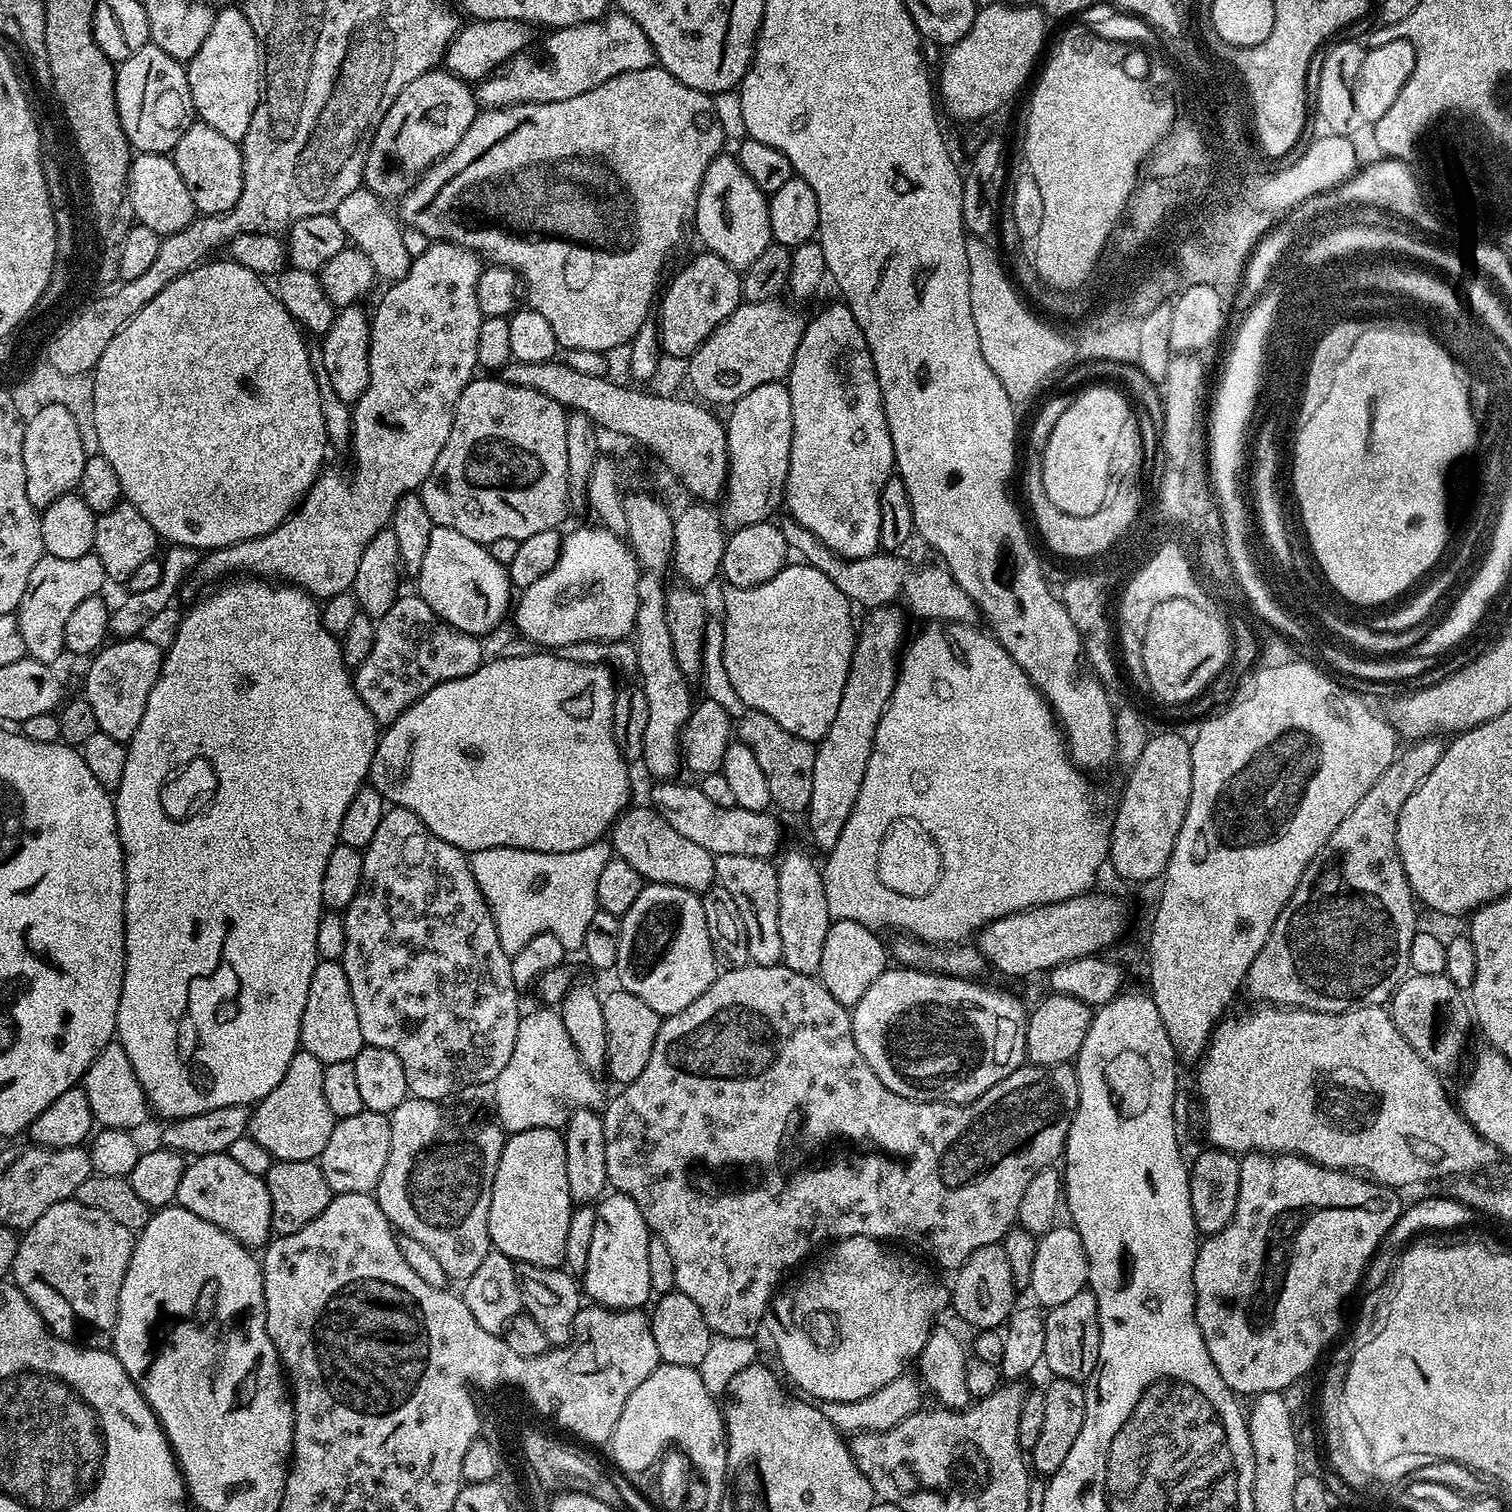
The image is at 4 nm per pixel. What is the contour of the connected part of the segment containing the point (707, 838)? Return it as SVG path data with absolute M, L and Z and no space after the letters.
M653 783L651 807L662 818L666 818L666 822L670 822L670 826L674 826L678 834L690 838L690 842L698 842L702 850L715 857L722 854L750 854L765 858L775 857L781 851L780 824L772 814L718 806L710 802L710 798L706 798L706 794L702 794L702 790L695 783L676 783Z

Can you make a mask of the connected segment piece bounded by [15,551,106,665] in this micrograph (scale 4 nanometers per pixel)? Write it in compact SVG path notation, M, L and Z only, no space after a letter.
M90 551L82 558L54 558L45 554L38 566L30 570L26 594L22 594L22 602L15 613L28 656L43 664L55 665L56 659L66 652L64 631L70 613L78 606L78 602L86 602L86 598L97 595L103 584L106 584L106 577L102 562L98 562L95 552Z

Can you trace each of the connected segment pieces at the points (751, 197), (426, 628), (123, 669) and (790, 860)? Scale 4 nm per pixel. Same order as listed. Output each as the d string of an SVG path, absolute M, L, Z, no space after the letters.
M735 155L715 156L702 178L696 203L694 232L700 235L703 247L722 258L732 268L743 270L762 255L762 250L773 243L770 230L769 197L754 184L754 178L742 170Z
M401 595L383 618L376 621L374 646L370 646L366 662L354 672L356 693L372 717L387 726L427 692L434 690L434 686L474 674L486 660L480 643L477 637L440 620L420 595Z
M143 638L117 639L112 643L91 657L82 696L90 702L94 718L98 718L99 731L127 742L134 730L138 730L138 722L142 722L142 714L146 714L146 698L150 698L150 690L160 677L162 649Z
M796 848L786 852L779 857L776 864L776 873L778 874L778 934L782 937L782 963L798 974L816 976L820 971L820 963L822 962L822 942L826 942L830 923L828 907L826 906L824 874L821 865L815 864L806 853L799 852Z

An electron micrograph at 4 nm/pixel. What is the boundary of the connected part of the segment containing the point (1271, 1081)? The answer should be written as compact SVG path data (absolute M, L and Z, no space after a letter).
M1256 1006L1253 1012L1244 1012L1241 1016L1231 1015L1225 1015L1212 1029L1212 1038L1195 1069L1196 1092L1200 1095L1201 1106L1204 1107L1204 1132L1208 1135L1208 1140L1212 1143L1209 1145L1213 1149L1233 1154L1267 1152L1303 1156L1323 1168L1363 1174L1367 1179L1375 1180L1377 1184L1393 1190L1408 1188L1411 1184L1424 1184L1427 1180L1447 1181L1449 1178L1480 1174L1485 1171L1487 1164L1494 1163L1496 1156L1498 1157L1498 1149L1476 1133L1474 1126L1470 1126L1470 1122L1454 1103L1453 1097L1452 1100L1448 1097L1437 1070L1423 1061L1414 1047L1395 1028L1387 1007L1352 1008L1348 1012L1311 1012L1291 1006Z

